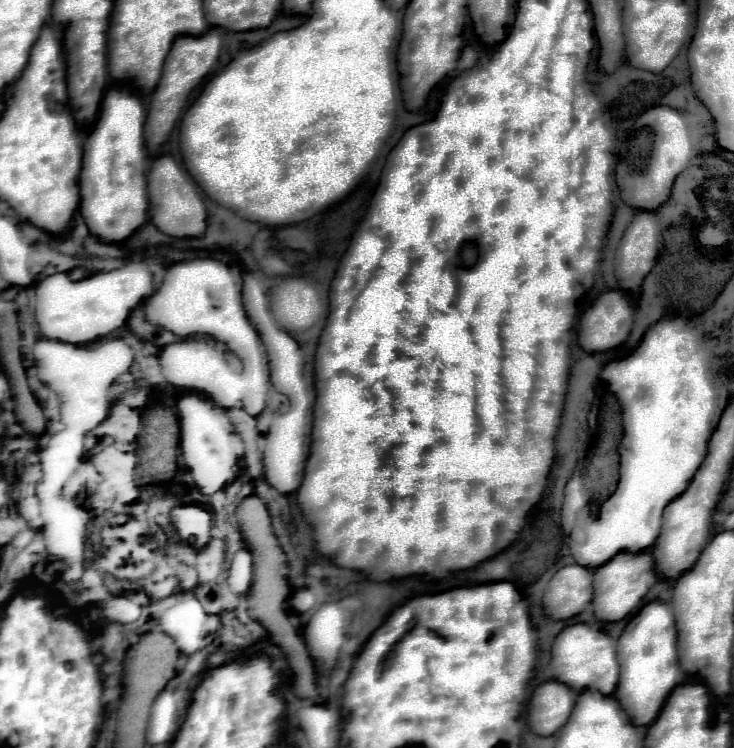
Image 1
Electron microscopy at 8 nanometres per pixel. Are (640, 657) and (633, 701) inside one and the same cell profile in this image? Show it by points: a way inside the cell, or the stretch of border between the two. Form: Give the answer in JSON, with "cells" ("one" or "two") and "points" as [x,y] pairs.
{"cells":"one","points":[[637,679]]}

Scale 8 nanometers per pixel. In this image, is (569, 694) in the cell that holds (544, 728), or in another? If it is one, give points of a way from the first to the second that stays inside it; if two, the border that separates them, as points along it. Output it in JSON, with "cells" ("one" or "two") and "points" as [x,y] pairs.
{"cells":"one","points":[[564,714]]}

